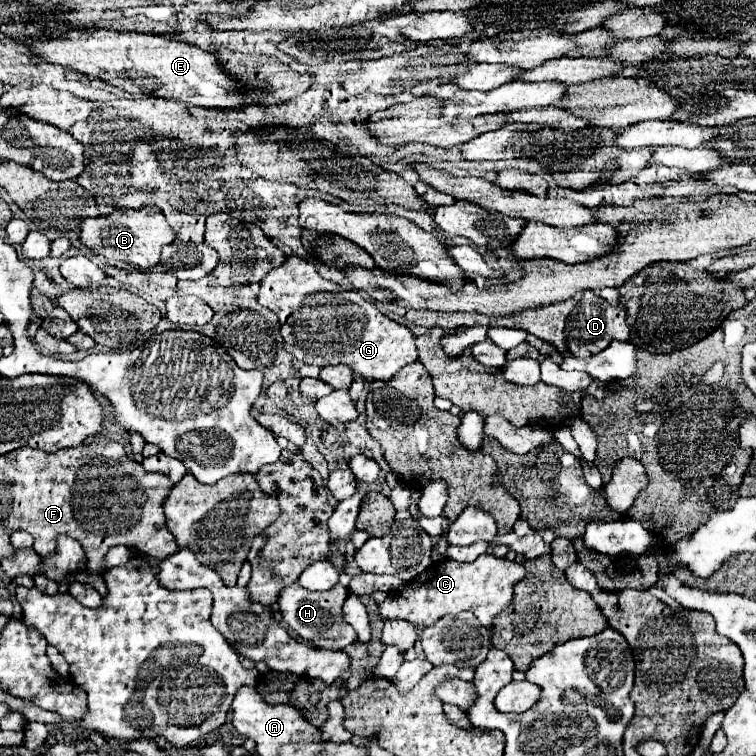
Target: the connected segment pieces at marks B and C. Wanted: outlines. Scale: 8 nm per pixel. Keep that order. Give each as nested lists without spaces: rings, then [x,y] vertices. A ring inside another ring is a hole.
[[[155,207],[143,209],[115,209],[109,215],[85,219],[79,225],[79,241],[89,247],[95,255],[103,255],[113,261],[121,261],[139,269],[149,269],[159,263],[163,245],[175,239],[175,231],[167,225],[163,213]]]
[[[481,555],[473,563],[459,563],[459,561],[443,561],[433,563],[427,573],[421,573],[417,581],[407,587],[399,587],[387,593],[387,599],[379,603],[379,617],[383,621],[389,619],[403,619],[411,625],[423,629],[435,625],[443,615],[455,615],[459,611],[473,611],[481,625],[487,629],[493,623],[493,617],[501,613],[513,599],[513,587],[525,577],[525,569],[517,561],[499,559],[495,555]]]

